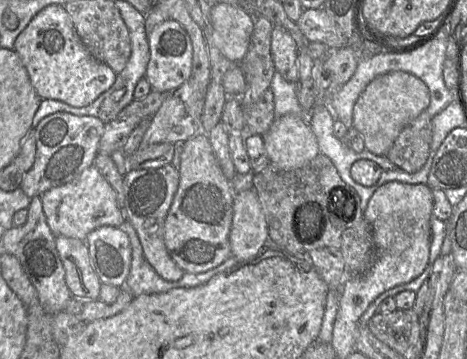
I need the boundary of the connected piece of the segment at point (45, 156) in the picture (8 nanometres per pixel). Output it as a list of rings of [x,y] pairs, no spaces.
[[[57,112],[43,118],[34,130],[36,153],[33,166],[24,175],[20,189],[30,198],[71,182],[87,167],[93,165],[105,123],[93,116],[77,116]]]

